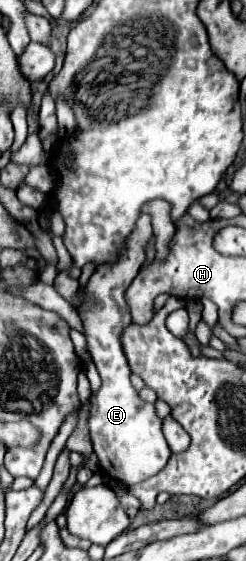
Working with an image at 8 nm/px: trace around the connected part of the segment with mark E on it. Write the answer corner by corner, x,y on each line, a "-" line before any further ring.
142,215
136,223
134,235
114,267
98,267
88,285
84,287
84,301
78,315
84,325
84,335
92,361
102,377
100,389
90,397
88,437
98,457
100,469
114,481
132,487
159,473
168,463
172,451
162,435
162,419
156,415
152,403
140,399
138,391
130,385
130,367
122,349
122,331
132,323
126,303
126,289
134,281
144,263
144,247
152,237
150,215

